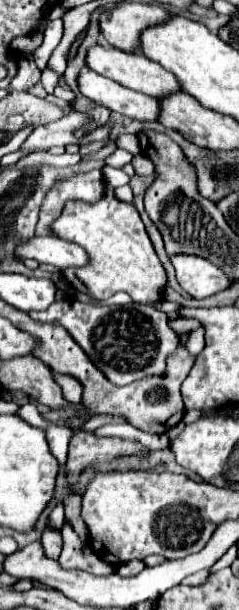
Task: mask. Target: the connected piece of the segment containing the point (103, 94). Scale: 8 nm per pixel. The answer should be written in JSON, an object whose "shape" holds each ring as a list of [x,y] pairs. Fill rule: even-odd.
{"shape":[[[90,68],[80,70],[78,88],[94,104],[106,106],[108,110],[116,110],[120,114],[126,114],[138,120],[152,120],[152,122],[158,120],[160,108],[156,98],[140,94],[126,86],[120,86],[118,82],[104,78],[102,74],[96,74]]]}

